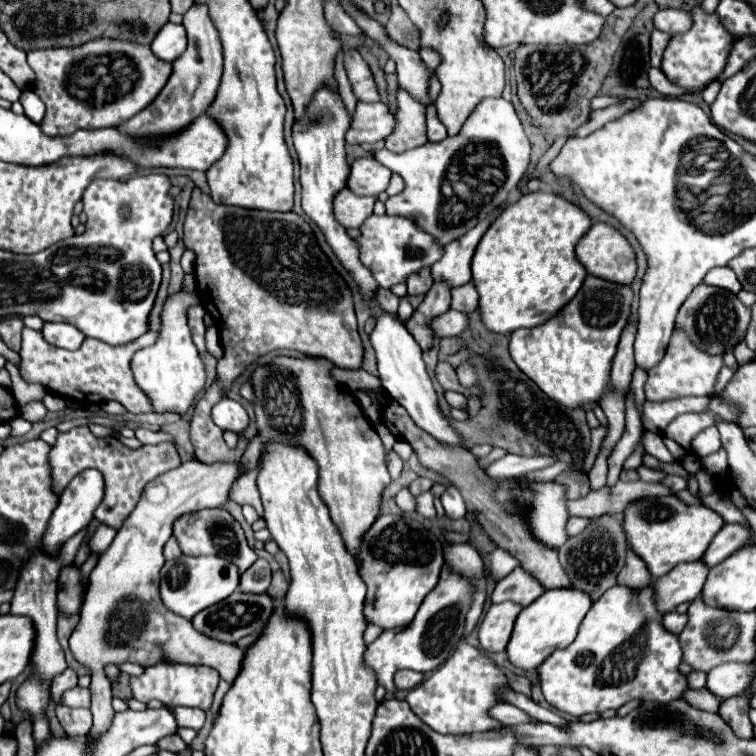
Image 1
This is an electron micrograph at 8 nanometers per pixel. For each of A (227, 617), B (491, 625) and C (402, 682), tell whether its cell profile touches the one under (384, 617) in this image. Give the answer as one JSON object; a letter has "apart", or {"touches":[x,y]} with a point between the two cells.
{"A":"apart","B":"apart","C":"apart"}

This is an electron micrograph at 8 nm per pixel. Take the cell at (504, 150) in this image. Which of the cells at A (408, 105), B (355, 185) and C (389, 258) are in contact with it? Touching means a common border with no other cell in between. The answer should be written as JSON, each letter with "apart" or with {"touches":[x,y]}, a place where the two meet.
{"A":{"touches":[406,150]},"B":{"touches":[382,164]},"C":{"touches":[418,225]}}

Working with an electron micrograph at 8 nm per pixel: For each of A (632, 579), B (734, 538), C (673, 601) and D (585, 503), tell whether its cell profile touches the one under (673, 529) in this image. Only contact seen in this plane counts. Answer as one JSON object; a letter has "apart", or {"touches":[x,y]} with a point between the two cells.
{"A":{"touches":[641,559]},"B":{"touches":[712,539]},"C":{"touches":[676,565]},"D":{"touches":[643,498]}}

